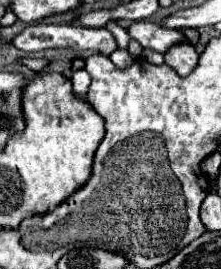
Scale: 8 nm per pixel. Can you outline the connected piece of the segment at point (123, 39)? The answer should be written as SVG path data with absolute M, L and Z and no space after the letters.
M109 23L109 27L107 27L111 33L113 33L113 37L117 39L117 43L119 43L119 47L121 49L125 49L125 47L128 47L129 44L129 33L123 29L123 27L119 27L117 23Z

